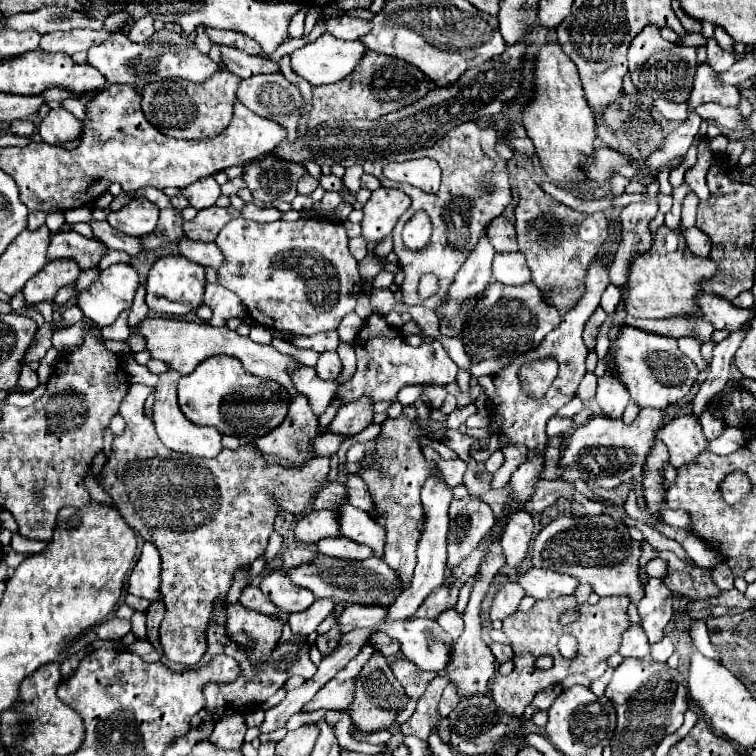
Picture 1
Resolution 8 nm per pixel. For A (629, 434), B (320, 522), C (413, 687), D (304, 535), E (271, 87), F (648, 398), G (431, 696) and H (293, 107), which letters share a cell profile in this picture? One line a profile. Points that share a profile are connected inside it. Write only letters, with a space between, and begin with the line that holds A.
A
B D
C
E H
F
G

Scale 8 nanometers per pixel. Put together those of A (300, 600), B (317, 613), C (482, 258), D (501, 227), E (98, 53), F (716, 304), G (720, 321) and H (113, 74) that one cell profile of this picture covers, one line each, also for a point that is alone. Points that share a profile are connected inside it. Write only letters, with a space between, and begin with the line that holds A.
A
B
C
D
E H
F G

